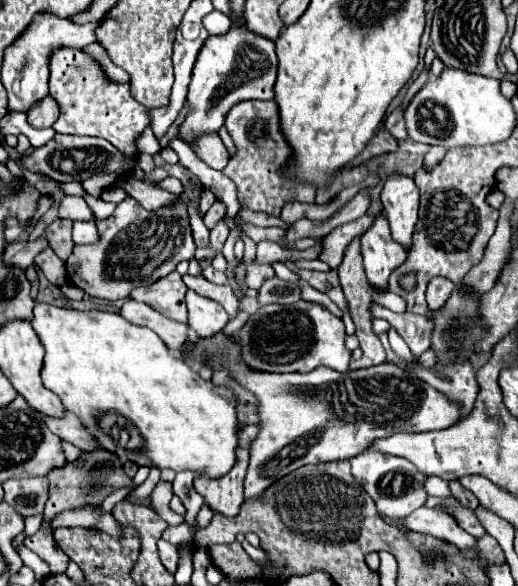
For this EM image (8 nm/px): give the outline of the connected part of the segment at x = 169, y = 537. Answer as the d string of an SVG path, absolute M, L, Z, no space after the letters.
M181 523L181 525L177 525L177 527L167 527L167 529L163 531L163 539L169 541L169 543L173 543L173 545L185 543L187 537L189 537L189 539L193 537L193 533L191 533L191 529L189 529L187 523Z

